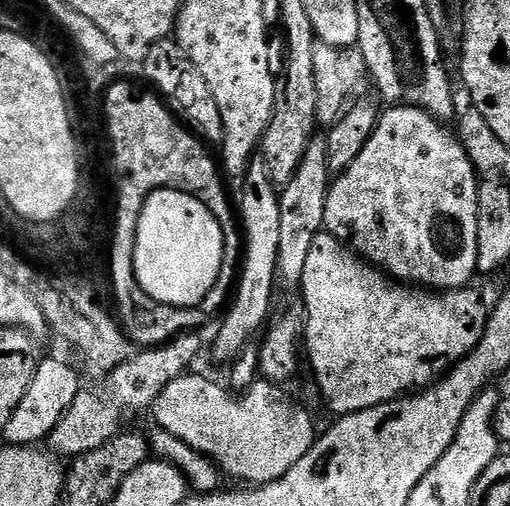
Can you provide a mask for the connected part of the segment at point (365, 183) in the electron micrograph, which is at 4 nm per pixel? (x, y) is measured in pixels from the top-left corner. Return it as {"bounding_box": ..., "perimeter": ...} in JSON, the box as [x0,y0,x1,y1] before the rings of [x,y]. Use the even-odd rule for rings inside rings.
{"bounding_box":[324,106,478,290],"perimeter":[[[392,106],[376,121],[376,129],[370,134],[366,146],[362,146],[362,154],[350,162],[350,166],[339,173],[331,181],[328,197],[326,198],[326,218],[324,227],[330,235],[335,236],[347,244],[357,256],[367,263],[383,270],[389,277],[403,282],[408,286],[419,286],[424,290],[455,290],[463,288],[469,283],[471,276],[477,275],[476,263],[478,262],[478,173],[466,150],[463,148],[459,136],[450,127],[445,126],[436,117],[421,108],[407,106]]]}

